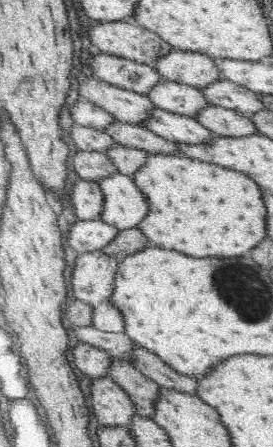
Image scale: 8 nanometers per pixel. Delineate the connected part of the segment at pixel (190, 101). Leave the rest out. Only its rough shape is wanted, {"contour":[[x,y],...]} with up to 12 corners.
{"contour":[[163,79],[145,95],[156,108],[194,118],[200,88]]}

